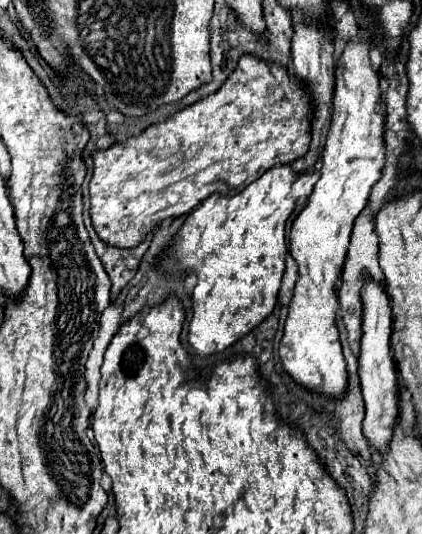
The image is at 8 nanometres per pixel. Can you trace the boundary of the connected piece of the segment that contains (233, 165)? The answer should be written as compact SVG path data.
M245 54L241 56L237 68L233 70L233 74L225 80L225 84L211 96L183 108L181 112L177 112L175 116L171 116L171 120L163 122L163 124L155 124L147 130L143 130L139 136L131 136L127 138L127 142L123 144L113 144L111 148L107 150L99 150L99 152L93 152L93 178L91 178L91 186L89 186L89 192L91 192L91 222L93 222L93 228L95 232L99 234L99 238L109 244L109 246L115 246L115 248L133 248L137 244L141 244L141 240L145 240L145 236L163 220L167 218L179 218L179 216L185 216L189 212L193 212L205 198L209 198L211 194L235 194L239 190L243 190L247 184L251 184L253 180L257 180L259 176L263 176L269 168L277 166L277 164L291 164L299 158L303 158L307 152L309 152L309 144L311 144L311 122L313 122L313 100L311 96L307 94L307 88L303 86L303 82L299 82L297 78L291 78L289 72L273 62L273 72L269 68L269 64L253 54Z

